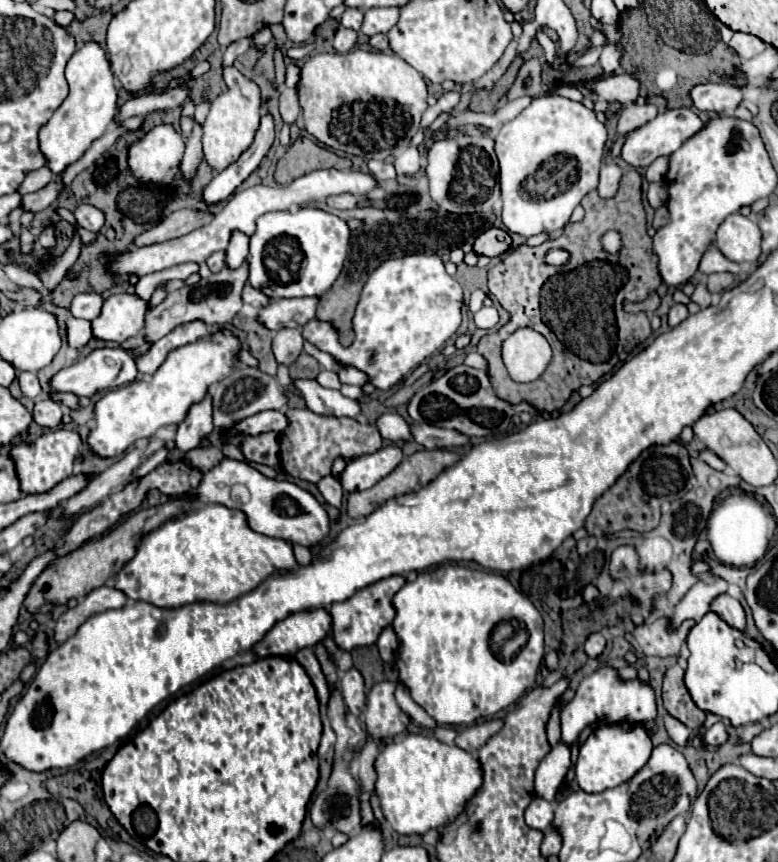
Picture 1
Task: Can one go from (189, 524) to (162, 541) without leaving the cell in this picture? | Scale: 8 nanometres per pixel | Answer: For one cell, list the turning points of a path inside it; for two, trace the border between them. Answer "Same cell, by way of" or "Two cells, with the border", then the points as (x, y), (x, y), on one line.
Same cell, by way of (175, 527)

